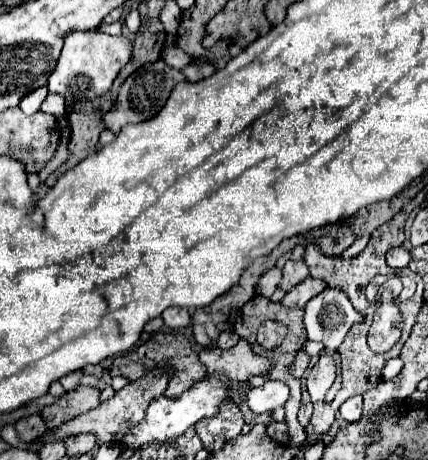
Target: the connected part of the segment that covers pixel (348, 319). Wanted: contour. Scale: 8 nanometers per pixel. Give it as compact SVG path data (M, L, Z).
M325 289L304 307L304 327L309 341L321 341L327 349L337 349L359 313L343 291Z

